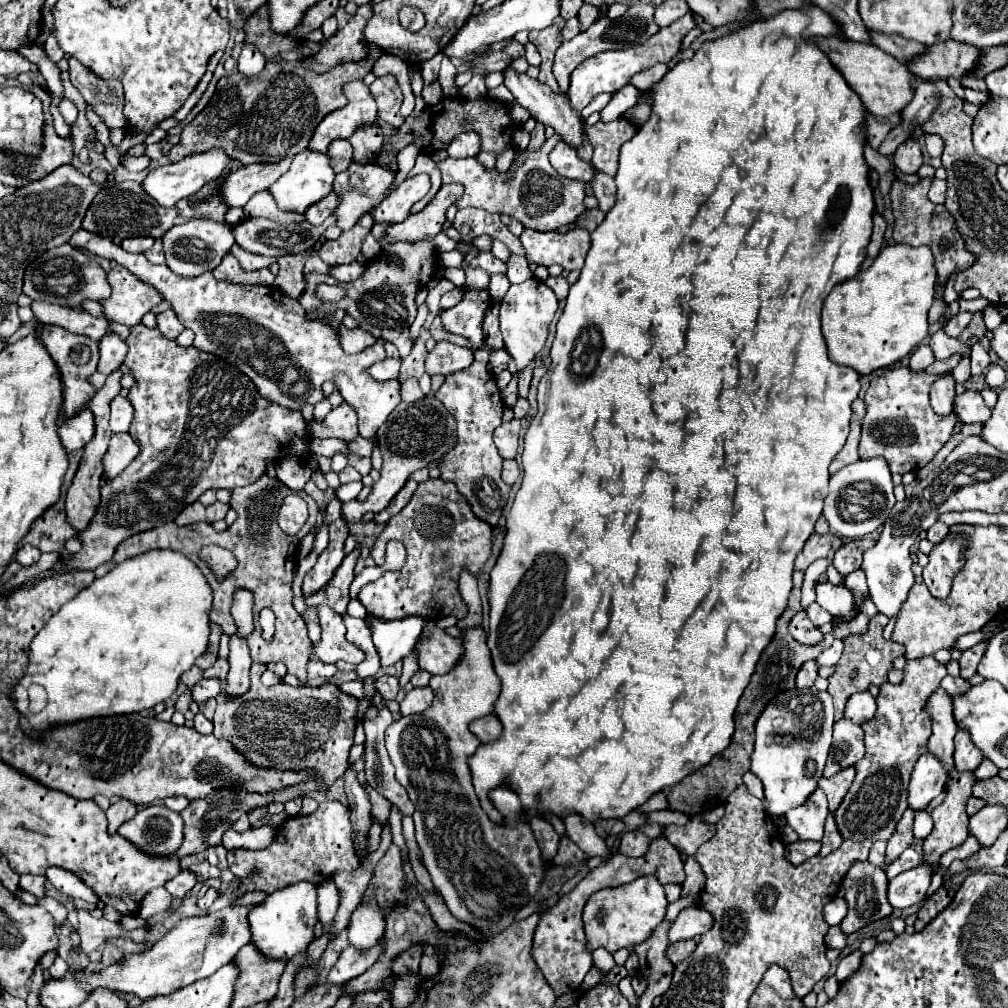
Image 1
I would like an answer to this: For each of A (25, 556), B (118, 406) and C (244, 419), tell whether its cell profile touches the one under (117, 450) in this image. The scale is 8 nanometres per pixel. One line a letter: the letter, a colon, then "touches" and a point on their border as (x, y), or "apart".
A: apart
B: touches (120, 432)
C: touches (132, 460)

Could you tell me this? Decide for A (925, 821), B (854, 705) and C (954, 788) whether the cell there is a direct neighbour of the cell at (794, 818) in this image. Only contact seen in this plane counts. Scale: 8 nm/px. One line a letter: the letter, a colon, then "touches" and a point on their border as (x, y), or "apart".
A: apart
B: apart
C: apart

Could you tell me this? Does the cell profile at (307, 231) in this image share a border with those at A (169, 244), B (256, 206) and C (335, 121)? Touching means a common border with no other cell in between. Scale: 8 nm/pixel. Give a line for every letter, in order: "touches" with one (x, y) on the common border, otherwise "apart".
A: touches (233, 235)
B: touches (274, 220)
C: apart

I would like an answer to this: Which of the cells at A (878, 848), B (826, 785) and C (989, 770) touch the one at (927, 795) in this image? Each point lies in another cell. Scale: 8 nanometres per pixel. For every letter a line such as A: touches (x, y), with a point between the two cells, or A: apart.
A: apart
B: apart
C: apart

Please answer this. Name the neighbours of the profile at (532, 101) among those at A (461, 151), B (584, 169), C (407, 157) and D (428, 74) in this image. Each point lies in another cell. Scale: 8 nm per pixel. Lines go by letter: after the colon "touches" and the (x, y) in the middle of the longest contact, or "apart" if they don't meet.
A: apart
B: touches (569, 145)
C: apart
D: apart

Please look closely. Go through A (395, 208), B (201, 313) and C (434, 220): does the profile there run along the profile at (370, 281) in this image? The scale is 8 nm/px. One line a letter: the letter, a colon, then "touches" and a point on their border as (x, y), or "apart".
A: touches (384, 221)
B: touches (304, 310)
C: touches (404, 240)

